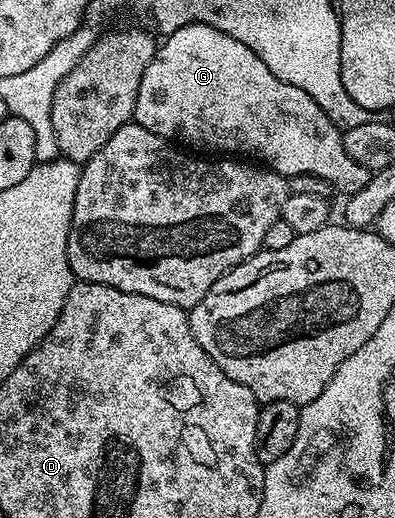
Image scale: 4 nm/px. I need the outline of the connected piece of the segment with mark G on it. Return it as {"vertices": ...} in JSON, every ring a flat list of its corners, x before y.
{"vertices":[[189,22,163,37,150,66,146,66,146,74,142,74,134,120,146,130,188,150,247,158,285,178,302,174,326,178,337,193,351,194,362,190,372,177,366,166,354,162,354,158,346,154,337,121,325,116,318,102,314,102,306,90,290,86,290,82,282,82,282,78,274,75,270,66,266,66,250,46,242,46,238,38,230,38,230,34,214,30,214,26]]}

